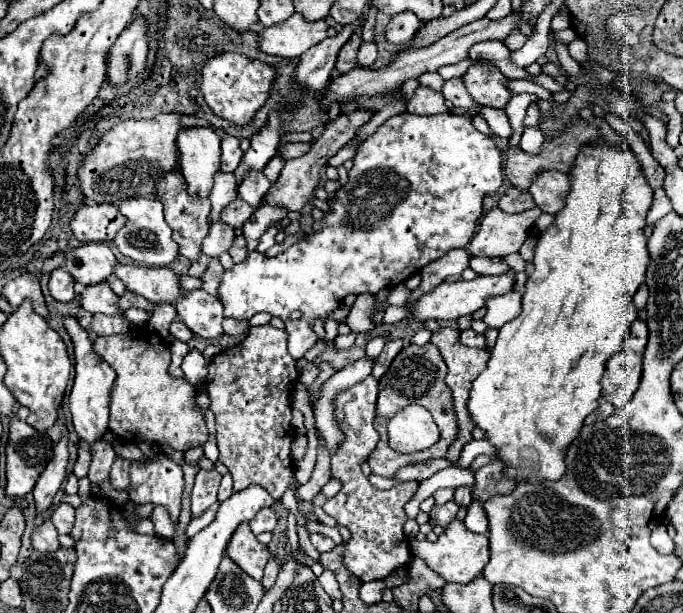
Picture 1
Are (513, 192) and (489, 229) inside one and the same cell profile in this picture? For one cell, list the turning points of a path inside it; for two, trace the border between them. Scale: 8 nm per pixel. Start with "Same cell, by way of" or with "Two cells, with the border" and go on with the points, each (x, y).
Two cells, with the border (498, 206), (502, 211), (504, 211), (504, 213), (507, 214), (522, 213), (522, 211), (533, 209), (535, 206)

